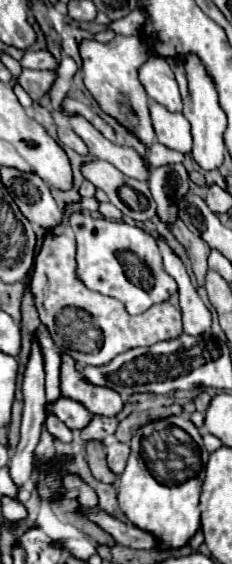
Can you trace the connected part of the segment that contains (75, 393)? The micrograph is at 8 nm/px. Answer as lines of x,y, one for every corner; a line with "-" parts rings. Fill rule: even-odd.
60,352
62,364
60,364
60,394
64,398
76,400
84,404
84,408
92,414
102,416
114,416
124,406
124,400
118,392
104,386
90,384
80,372
76,372
76,362
72,356

